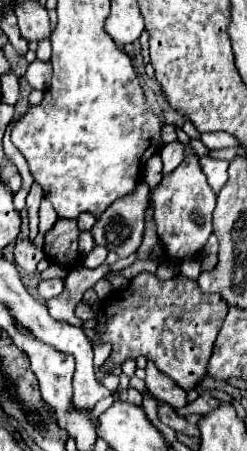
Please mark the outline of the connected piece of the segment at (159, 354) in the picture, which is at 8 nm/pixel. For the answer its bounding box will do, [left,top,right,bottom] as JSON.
[94,273,226,391]

